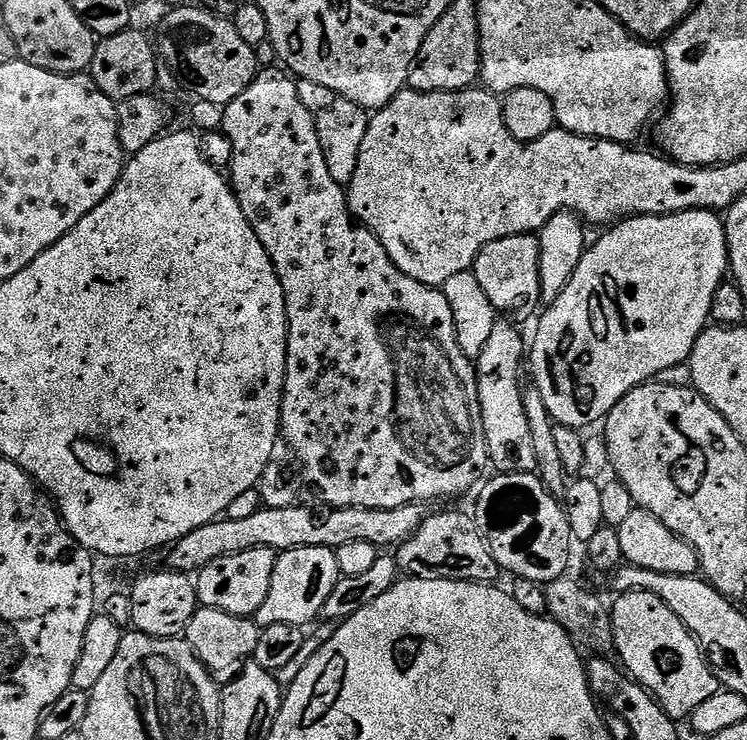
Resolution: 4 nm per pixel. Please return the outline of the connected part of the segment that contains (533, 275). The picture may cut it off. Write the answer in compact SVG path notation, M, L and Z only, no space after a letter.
M536 234L498 238L478 254L470 271L497 313L513 312L516 316L537 315L542 301L539 282L539 238Z

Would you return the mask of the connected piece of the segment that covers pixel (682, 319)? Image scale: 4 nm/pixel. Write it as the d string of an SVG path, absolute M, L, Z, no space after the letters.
M686 210L669 216L630 216L601 232L604 233L596 241L593 239L585 248L584 257L578 263L573 277L566 283L566 288L558 294L558 298L555 298L539 313L538 319L535 321L535 323L537 322L536 337L530 340L531 383L538 390L538 394L542 394L542 402L546 402L546 410L552 416L553 421L577 430L585 430L584 428L590 427L591 424L599 425L608 415L609 410L627 392L632 392L641 384L655 381L656 376L662 370L691 361L694 342L698 342L698 338L705 328L709 327L712 318L710 306L714 302L714 294L718 290L718 286L725 283L726 277L729 275L724 221L717 213L710 210Z

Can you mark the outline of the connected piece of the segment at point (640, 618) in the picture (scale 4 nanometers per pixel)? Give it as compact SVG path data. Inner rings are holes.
M622 592L615 598L610 611L615 655L620 656L623 671L659 702L670 719L687 721L706 698L718 691L717 678L708 666L700 643L692 637L692 631L681 622L678 614L654 594Z

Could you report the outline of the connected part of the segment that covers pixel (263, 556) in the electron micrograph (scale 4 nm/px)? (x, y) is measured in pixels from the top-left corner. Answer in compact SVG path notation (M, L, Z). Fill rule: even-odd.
M255 548L226 558L214 558L214 562L195 573L197 601L203 607L222 610L226 614L255 617L262 602L266 602L266 594L270 594L270 578L274 578L277 555L275 548Z

